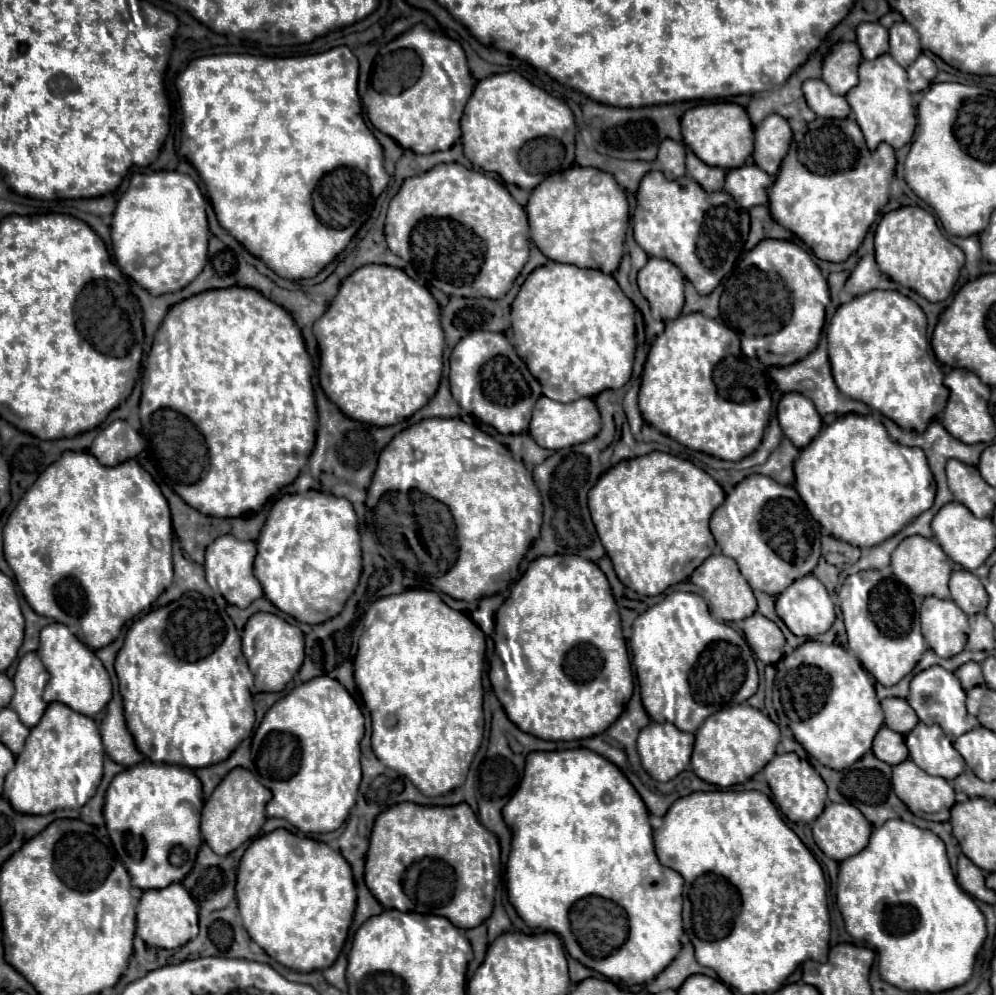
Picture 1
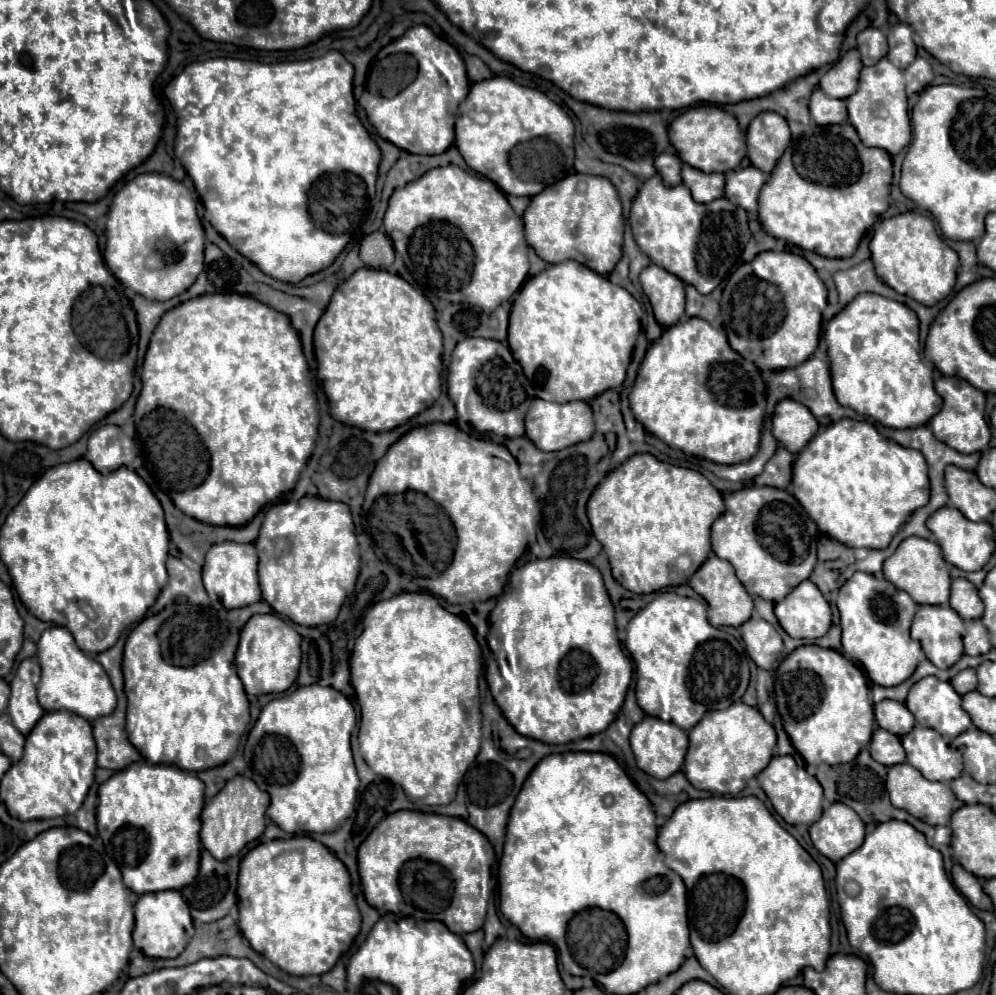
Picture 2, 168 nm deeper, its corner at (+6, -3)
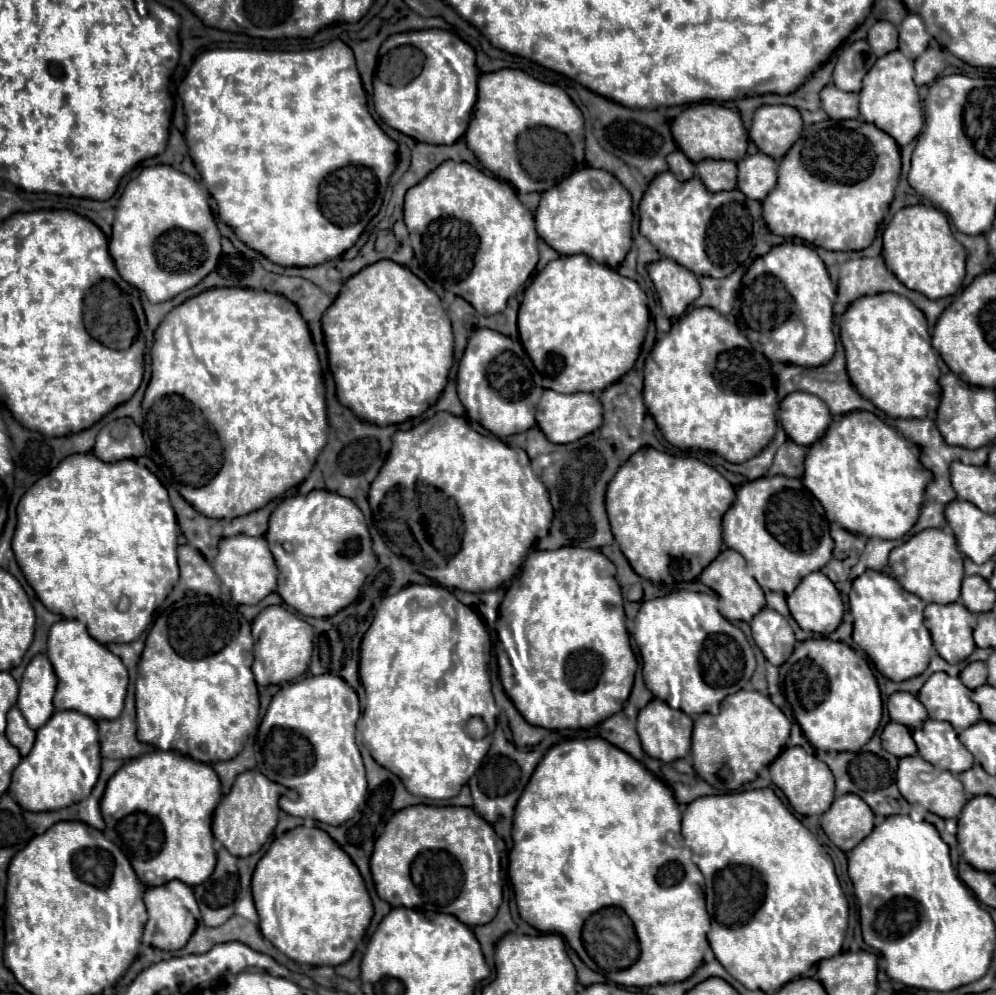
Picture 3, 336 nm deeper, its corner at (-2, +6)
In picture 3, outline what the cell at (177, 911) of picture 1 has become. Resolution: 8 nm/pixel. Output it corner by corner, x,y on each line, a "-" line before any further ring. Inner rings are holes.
170,881
170,883
160,885
160,887
150,887
144,893
144,905
148,909
144,943
154,945
154,947
164,949
164,951
182,949
188,943
188,939
192,937
192,933
198,925
198,917
200,917
200,909
198,909
196,897
192,893
192,887
184,885
182,881

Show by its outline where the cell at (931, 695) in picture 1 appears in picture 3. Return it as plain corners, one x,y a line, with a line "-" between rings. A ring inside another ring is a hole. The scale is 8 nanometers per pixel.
932,673
918,693
928,717
948,721
954,729
966,729
980,719
980,707
970,699
970,689
948,673

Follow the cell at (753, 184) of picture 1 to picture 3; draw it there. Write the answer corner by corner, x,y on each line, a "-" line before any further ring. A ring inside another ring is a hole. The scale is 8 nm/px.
764,153
748,155
738,161
738,189
756,201
764,197
776,185
776,161

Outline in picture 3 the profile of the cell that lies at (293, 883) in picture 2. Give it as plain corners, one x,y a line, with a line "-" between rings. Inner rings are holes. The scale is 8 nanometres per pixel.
296,827
274,839
252,875
252,897
262,935
304,965
346,963
372,919
364,881
342,847
318,827

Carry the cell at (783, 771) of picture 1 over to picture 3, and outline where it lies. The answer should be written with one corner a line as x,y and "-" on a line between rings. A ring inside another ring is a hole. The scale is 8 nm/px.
786,747
770,765
770,777
776,787
782,789
792,809
800,815
822,815
834,801
834,777
826,763
808,755
802,747

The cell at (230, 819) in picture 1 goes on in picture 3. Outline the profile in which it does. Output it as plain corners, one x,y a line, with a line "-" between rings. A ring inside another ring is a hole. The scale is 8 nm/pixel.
260,771
240,773
230,793
224,795
218,807
214,809
214,819
212,819
214,839
220,841
234,857
248,857
256,853
276,827
276,819
280,813
280,807
278,807
280,793
282,793
282,787
270,781
268,777
264,777

